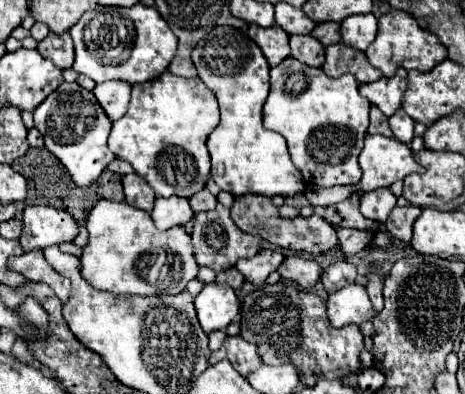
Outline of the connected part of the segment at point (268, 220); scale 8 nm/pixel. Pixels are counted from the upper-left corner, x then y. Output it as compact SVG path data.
M246 194L246 196L238 196L234 200L234 206L232 206L232 220L236 222L236 226L244 232L250 232L254 236L260 236L268 242L272 242L274 246L280 246L280 248L290 248L290 250L304 250L304 252L310 252L310 254L320 254L320 252L326 252L330 248L336 246L338 238L336 238L336 228L326 222L322 216L318 214L312 214L310 218L302 218L302 216L296 216L292 220L284 220L278 216L278 208L272 206L270 198L266 196L260 196L260 194Z

